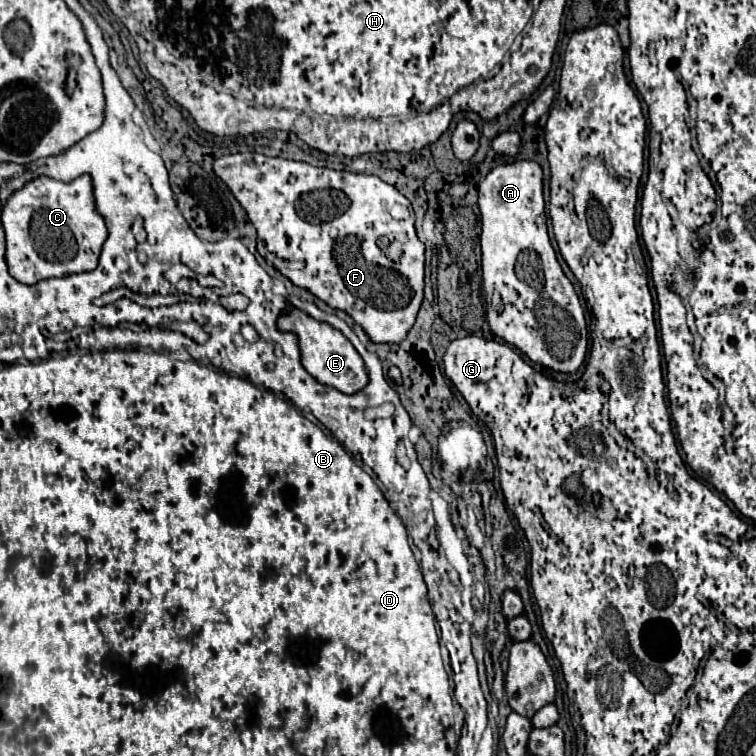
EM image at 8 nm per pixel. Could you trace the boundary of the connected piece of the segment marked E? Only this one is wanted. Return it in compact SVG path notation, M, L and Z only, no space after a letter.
M288 308L288 312L280 316L278 328L292 330L298 334L302 364L320 384L332 386L344 394L356 394L368 384L368 372L364 366L364 360L356 352L356 348L344 338L342 332L338 332L332 326L326 326L324 322L318 322L318 320L302 314L300 310L294 310L294 308Z

